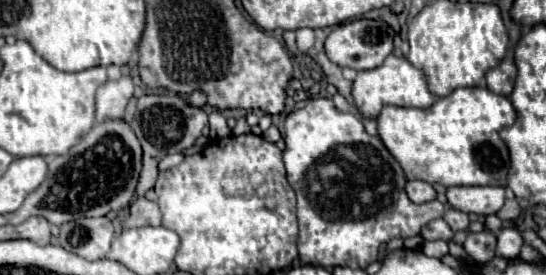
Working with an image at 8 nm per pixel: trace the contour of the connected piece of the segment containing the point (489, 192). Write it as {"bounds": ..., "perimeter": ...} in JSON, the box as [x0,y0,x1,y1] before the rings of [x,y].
{"bounds":[446,186,504,214],"perimeter":[[[454,186],[446,190],[448,204],[466,214],[496,214],[504,204],[504,188],[498,186]]]}

